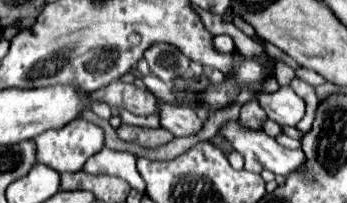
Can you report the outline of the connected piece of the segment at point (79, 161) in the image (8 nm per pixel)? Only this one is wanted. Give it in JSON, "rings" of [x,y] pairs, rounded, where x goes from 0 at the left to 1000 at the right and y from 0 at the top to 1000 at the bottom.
{"rings":[[[210,591],[176,640],[141,640],[101,680],[107,788],[159,847],[228,847],[256,768],[297,729],[297,640],[256,591]]]}

